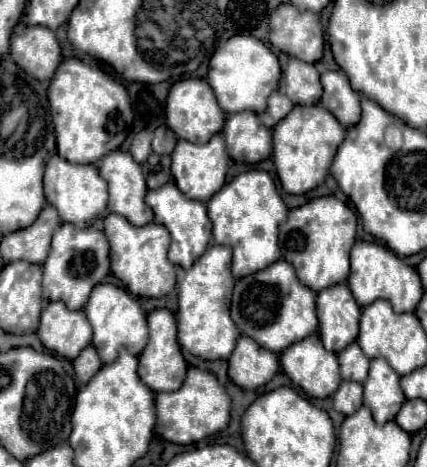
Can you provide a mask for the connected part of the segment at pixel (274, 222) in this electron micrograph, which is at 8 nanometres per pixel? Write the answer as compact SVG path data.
M246 171L234 177L208 201L208 215L214 223L214 241L232 247L232 275L236 279L256 273L280 259L278 225L286 221L286 205L266 171Z

